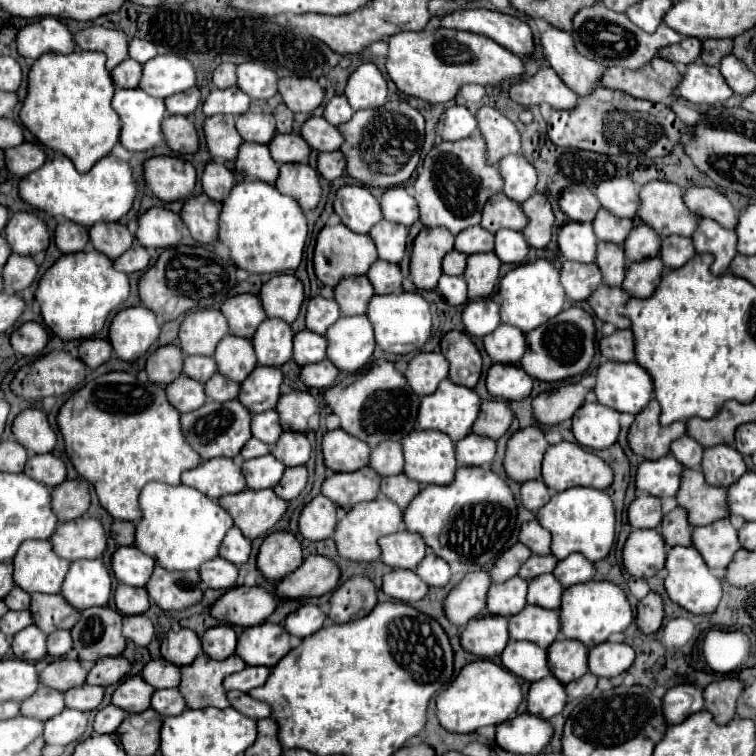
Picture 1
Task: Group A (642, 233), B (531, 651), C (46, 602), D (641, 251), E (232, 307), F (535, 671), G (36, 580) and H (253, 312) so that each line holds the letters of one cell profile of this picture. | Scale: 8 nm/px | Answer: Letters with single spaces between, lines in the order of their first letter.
A D
B F
C
E H
G

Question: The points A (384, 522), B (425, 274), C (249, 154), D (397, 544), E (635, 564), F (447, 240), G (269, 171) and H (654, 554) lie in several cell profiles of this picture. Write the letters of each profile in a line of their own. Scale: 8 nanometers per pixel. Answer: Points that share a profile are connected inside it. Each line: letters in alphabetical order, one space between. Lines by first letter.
A
B F
C G
D
E H

